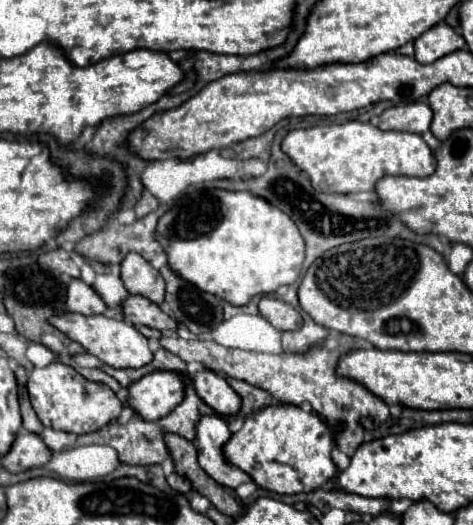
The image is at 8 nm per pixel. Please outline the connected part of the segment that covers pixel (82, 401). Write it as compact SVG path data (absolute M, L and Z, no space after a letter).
M52 362L44 368L34 368L28 376L28 392L40 422L52 430L64 430L72 434L96 432L116 420L122 412L122 402L106 384L86 380L74 368L62 362Z

